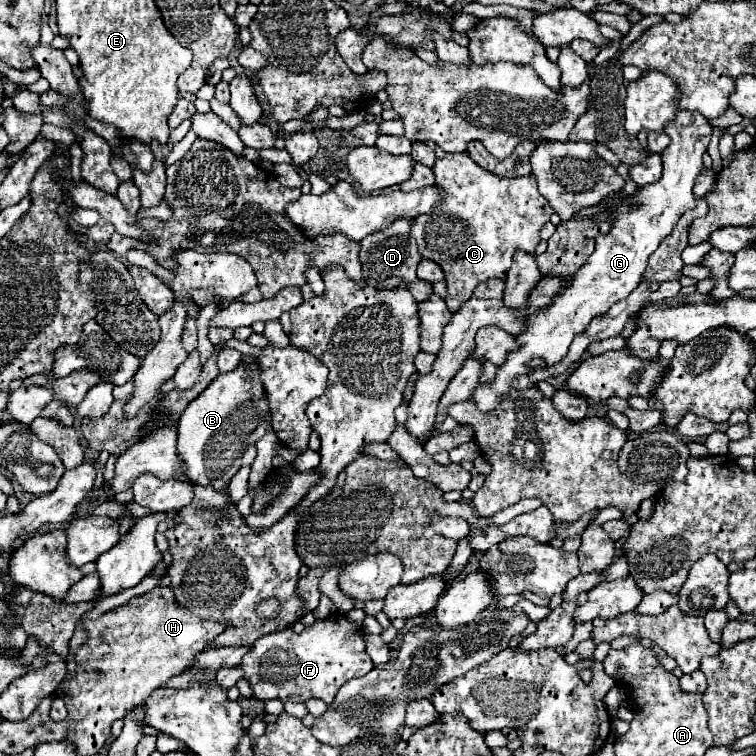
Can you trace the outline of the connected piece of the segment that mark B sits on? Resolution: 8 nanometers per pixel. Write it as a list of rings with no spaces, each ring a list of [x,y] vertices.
[[[244,357],[250,361],[252,371],[256,375],[252,375],[252,381],[244,379],[244,363],[238,365],[238,371],[232,371],[230,375],[220,373],[206,391],[202,391],[180,415],[178,419],[178,457],[182,459],[184,467],[184,475],[186,481],[192,485],[210,485],[214,487],[214,491],[226,491],[230,479],[238,473],[240,465],[242,465],[242,455],[246,451],[248,445],[256,443],[264,433],[266,433],[266,415],[268,415],[268,401],[266,401],[266,393],[264,387],[260,383],[260,367],[258,361],[254,357]]]

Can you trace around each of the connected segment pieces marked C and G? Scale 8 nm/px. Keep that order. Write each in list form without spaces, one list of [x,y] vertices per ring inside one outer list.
[[[446,153],[442,159],[436,159],[432,171],[436,175],[436,187],[444,191],[444,197],[430,213],[418,215],[412,221],[412,237],[418,243],[420,255],[442,267],[448,283],[446,305],[452,313],[456,313],[458,307],[462,307],[462,303],[470,299],[478,283],[506,275],[506,271],[512,265],[512,255],[516,249],[534,253],[536,245],[540,243],[540,229],[550,221],[550,215],[554,211],[550,203],[546,203],[546,199],[540,195],[534,175],[514,179],[498,177],[476,165],[468,153]]]
[[[680,109],[676,111],[674,121],[670,121],[664,131],[672,143],[666,147],[666,151],[662,151],[662,177],[656,183],[638,189],[632,195],[632,205],[620,205],[618,211],[614,211],[610,233],[598,235],[594,253],[574,275],[570,287],[562,289],[562,293],[554,297],[554,303],[550,307],[542,309],[538,315],[534,315],[534,319],[530,319],[526,331],[516,337],[522,347],[510,353],[506,363],[500,365],[496,381],[480,383],[480,387],[476,387],[474,399],[478,403],[478,409],[492,411],[498,405],[498,399],[502,399],[502,395],[506,395],[506,391],[510,389],[510,381],[520,373],[530,371],[526,363],[532,357],[544,357],[546,363],[558,363],[558,359],[566,355],[572,339],[582,333],[594,317],[604,315],[610,305],[614,305],[618,299],[624,299],[634,291],[634,287],[638,287],[648,257],[658,249],[662,239],[672,233],[678,219],[688,209],[696,207],[696,195],[692,193],[692,187],[698,173],[702,171],[702,155],[706,153],[706,147],[710,143],[712,127],[702,113]]]

